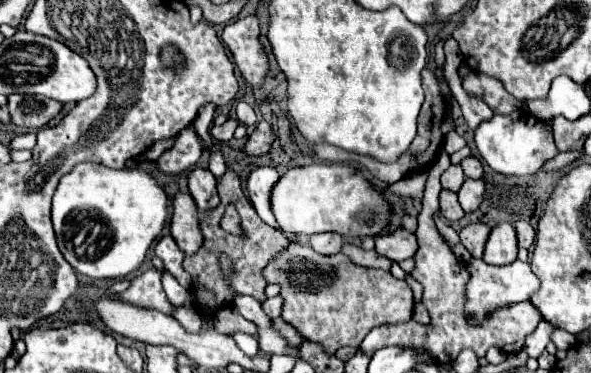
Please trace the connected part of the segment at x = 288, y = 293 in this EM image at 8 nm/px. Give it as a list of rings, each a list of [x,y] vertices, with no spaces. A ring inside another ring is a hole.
[[[300,237],[298,241],[290,241],[270,265],[266,265],[266,271],[262,271],[262,277],[266,277],[266,283],[278,283],[280,285],[280,297],[284,299],[282,305],[282,319],[290,323],[306,341],[320,343],[324,347],[324,353],[334,355],[340,347],[358,347],[364,335],[378,325],[384,323],[406,323],[412,319],[414,301],[412,301],[412,289],[406,281],[400,281],[392,277],[390,273],[382,269],[366,269],[360,265],[354,265],[344,253],[338,255],[320,255],[314,249],[310,249],[308,237]]]

